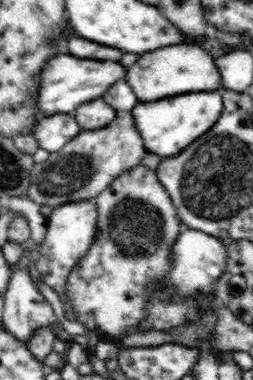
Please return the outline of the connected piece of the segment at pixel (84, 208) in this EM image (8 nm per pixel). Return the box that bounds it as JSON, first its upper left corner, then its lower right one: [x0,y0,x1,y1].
[38,200,97,294]

